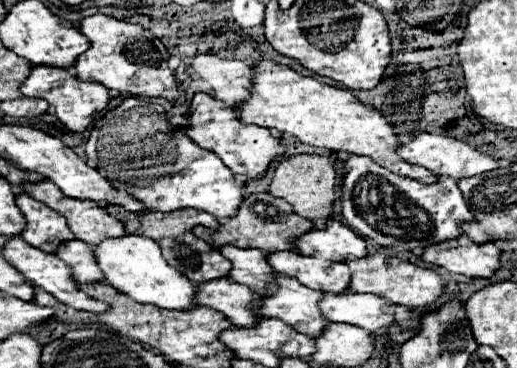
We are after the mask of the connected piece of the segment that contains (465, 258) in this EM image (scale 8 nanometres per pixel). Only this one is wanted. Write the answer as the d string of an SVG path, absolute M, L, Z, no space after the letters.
M465 235L455 241L431 245L423 253L423 261L439 265L451 273L489 279L501 267L501 249L497 243L475 245Z

